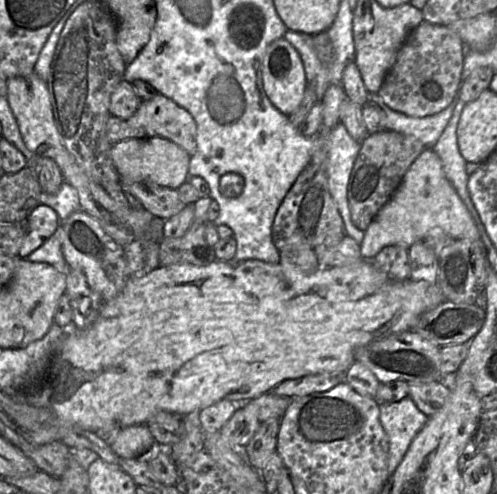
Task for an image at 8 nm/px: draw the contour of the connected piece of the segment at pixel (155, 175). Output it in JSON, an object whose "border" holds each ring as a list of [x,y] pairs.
{"border":[[[163,137],[131,138],[112,145],[110,156],[120,181],[152,181],[160,186],[178,189],[188,181],[190,155],[177,144]]]}

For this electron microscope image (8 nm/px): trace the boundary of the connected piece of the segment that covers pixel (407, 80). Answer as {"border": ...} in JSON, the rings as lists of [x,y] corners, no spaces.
{"border":[[[423,21],[409,33],[377,93],[389,108],[407,116],[439,113],[458,95],[465,52],[463,41],[448,26]]]}

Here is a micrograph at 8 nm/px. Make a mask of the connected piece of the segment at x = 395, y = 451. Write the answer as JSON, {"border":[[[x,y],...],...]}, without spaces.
{"border":[[[410,396],[397,402],[379,404],[379,410],[379,419],[389,441],[388,474],[391,476],[402,461],[412,440],[425,425],[429,417],[419,410]]]}

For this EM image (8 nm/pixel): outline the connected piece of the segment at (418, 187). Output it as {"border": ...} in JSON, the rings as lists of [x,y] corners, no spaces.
{"border":[[[426,147],[408,168],[389,201],[364,231],[360,243],[361,256],[371,260],[381,249],[391,245],[409,248],[415,242],[424,240],[433,230],[442,230],[453,239],[480,242],[477,226],[457,191],[446,178],[440,157],[431,147]]]}

